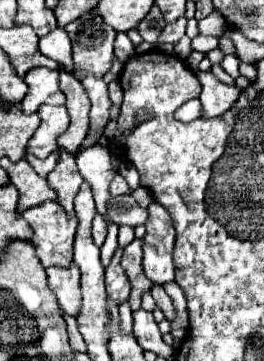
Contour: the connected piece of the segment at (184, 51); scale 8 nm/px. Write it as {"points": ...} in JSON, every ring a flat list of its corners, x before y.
{"points":[[184,35,184,37,174,45,174,55,176,55,178,59,186,61,186,57,190,55,190,51,192,51,192,47,190,47,190,37]]}

